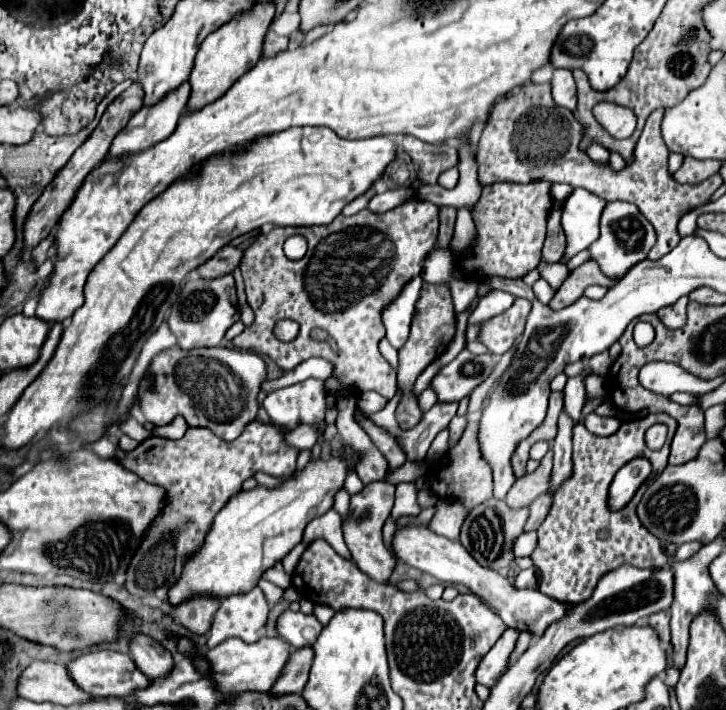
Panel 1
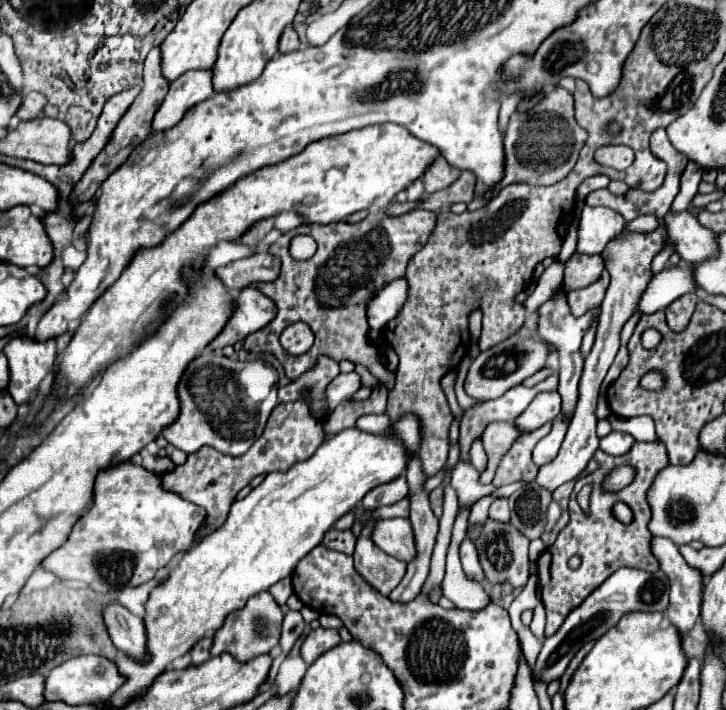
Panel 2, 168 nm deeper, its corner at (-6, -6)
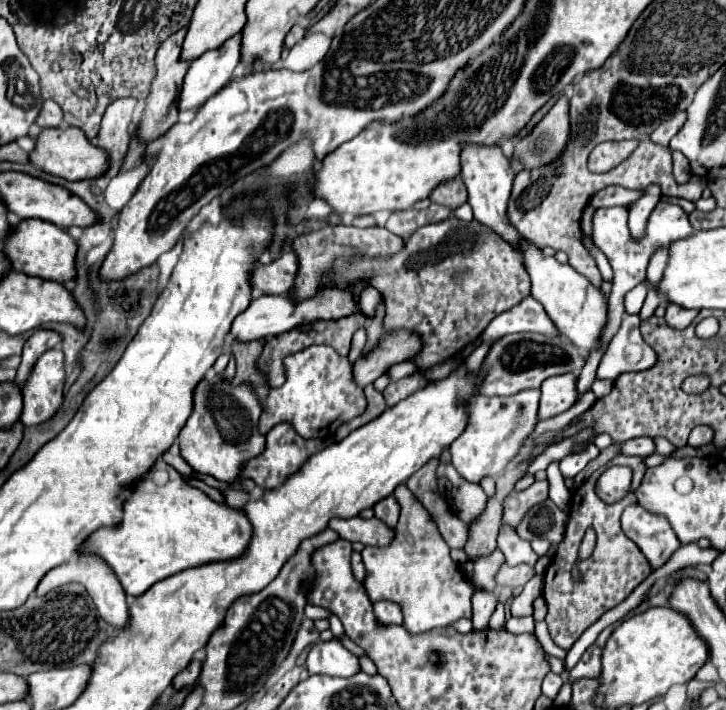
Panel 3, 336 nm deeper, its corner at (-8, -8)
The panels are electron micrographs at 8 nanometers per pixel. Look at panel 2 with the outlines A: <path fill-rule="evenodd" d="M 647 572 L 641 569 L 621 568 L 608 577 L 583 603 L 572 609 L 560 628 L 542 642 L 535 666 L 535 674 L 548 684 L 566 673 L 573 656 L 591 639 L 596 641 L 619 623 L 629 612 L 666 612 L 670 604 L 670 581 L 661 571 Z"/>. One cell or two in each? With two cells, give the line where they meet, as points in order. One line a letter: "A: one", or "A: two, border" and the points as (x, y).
A: one

